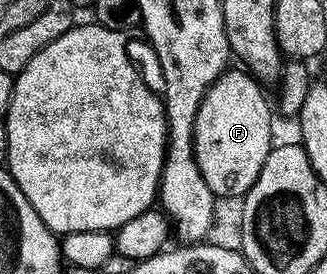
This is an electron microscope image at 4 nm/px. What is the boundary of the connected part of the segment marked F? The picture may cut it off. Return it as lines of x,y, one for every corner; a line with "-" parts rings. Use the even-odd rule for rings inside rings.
228,68
223,75
208,88
207,94
201,100
197,108
197,118
193,128
193,148
195,149
195,159
197,168
201,168
201,176
205,176
205,184
220,199
235,198
246,194
247,189
257,180
265,160
269,156
273,145
271,139
271,112
273,106
263,95
264,87
256,82
246,69

